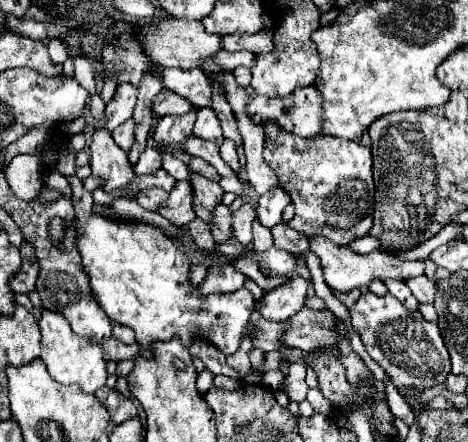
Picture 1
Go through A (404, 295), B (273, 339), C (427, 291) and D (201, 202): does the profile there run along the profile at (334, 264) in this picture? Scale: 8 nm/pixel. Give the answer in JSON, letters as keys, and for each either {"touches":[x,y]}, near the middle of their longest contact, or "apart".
{"A":{"touches":[396,280]},"B":"apart","C":{"touches":[414,277]},"D":"apart"}

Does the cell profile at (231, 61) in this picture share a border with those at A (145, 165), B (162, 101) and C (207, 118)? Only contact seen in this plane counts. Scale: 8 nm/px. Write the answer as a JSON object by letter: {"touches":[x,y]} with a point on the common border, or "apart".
{"A":"apart","B":"apart","C":"apart"}

